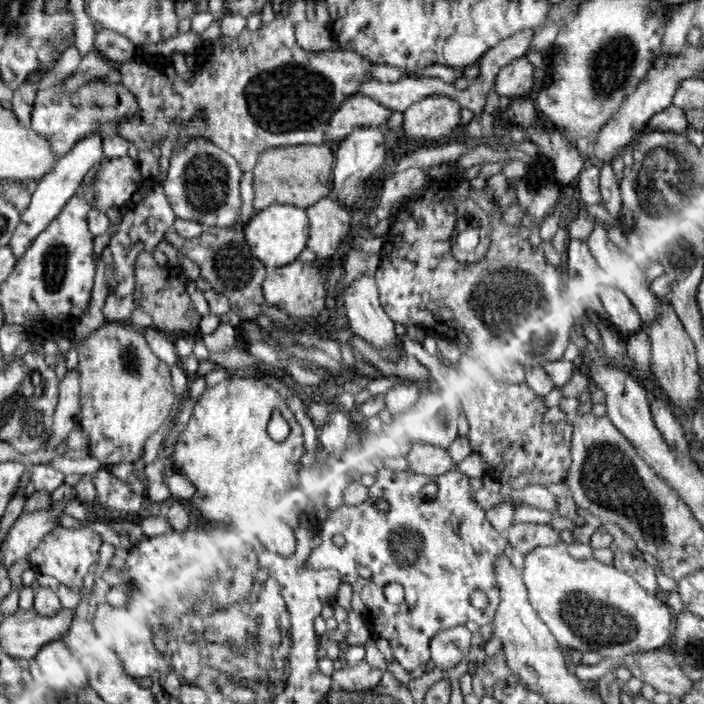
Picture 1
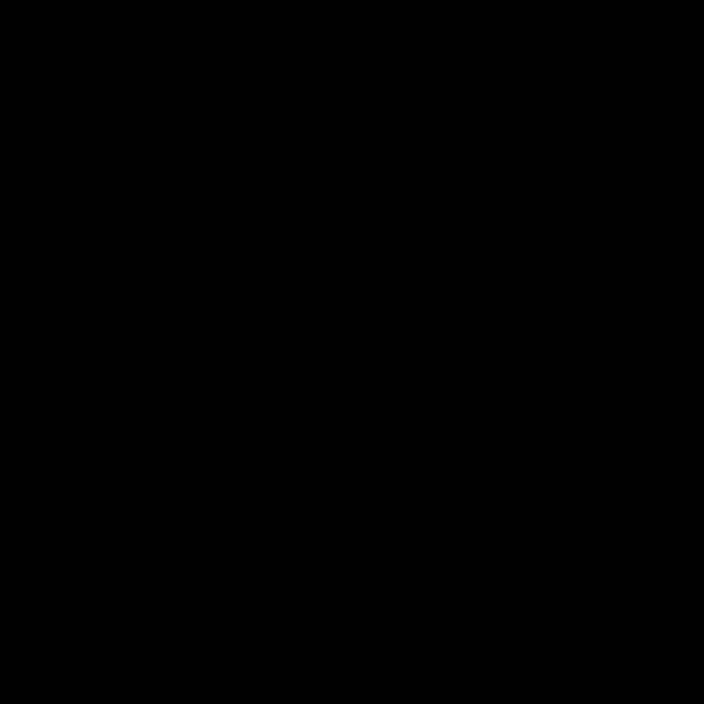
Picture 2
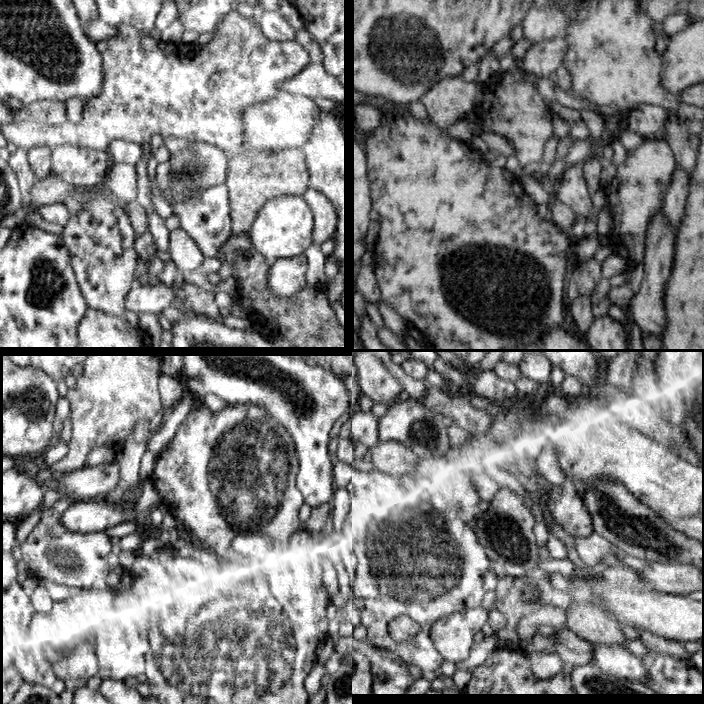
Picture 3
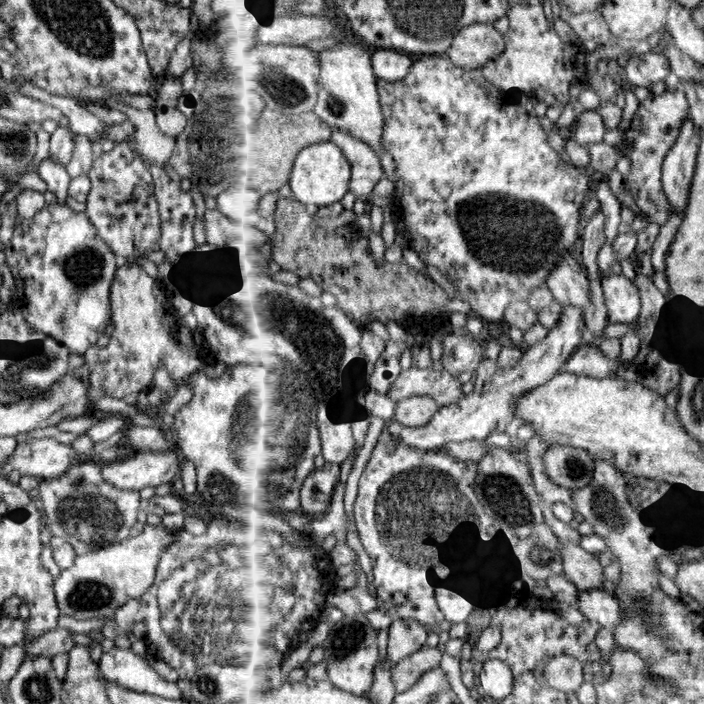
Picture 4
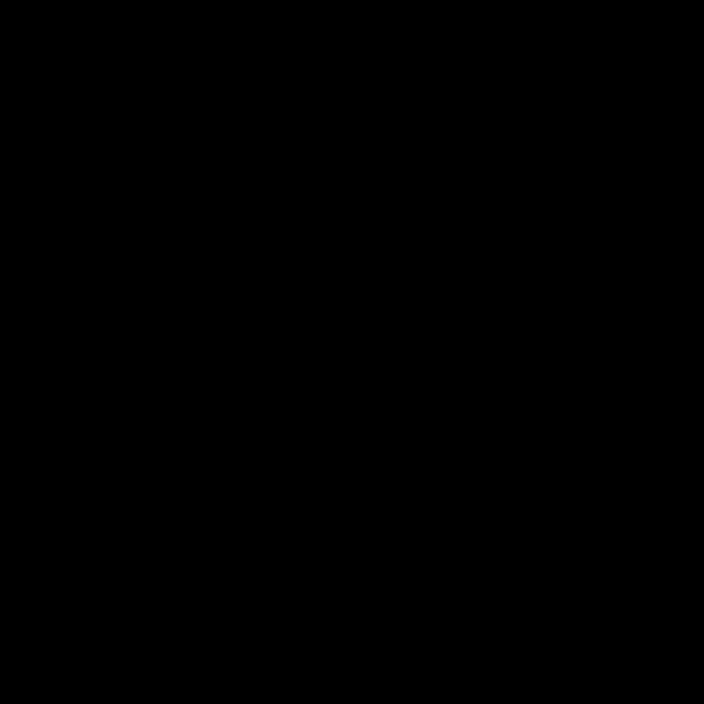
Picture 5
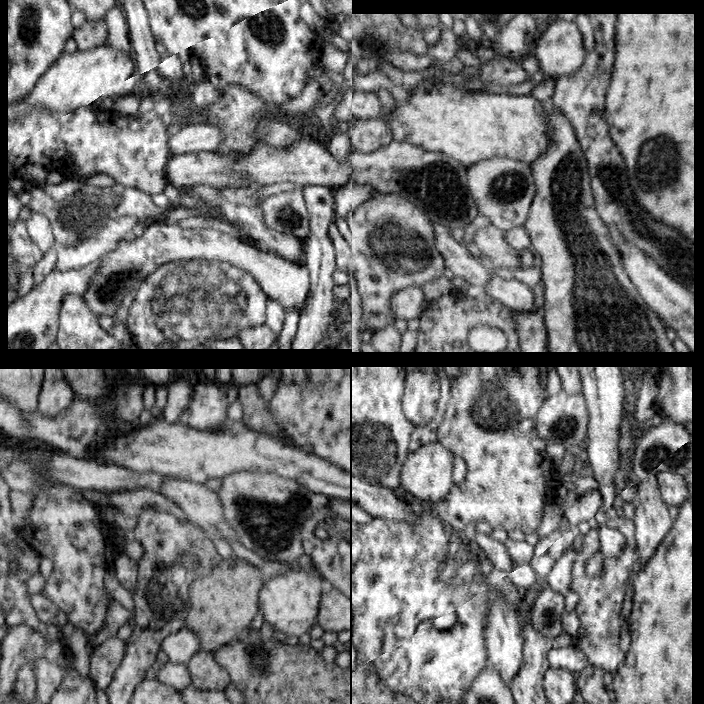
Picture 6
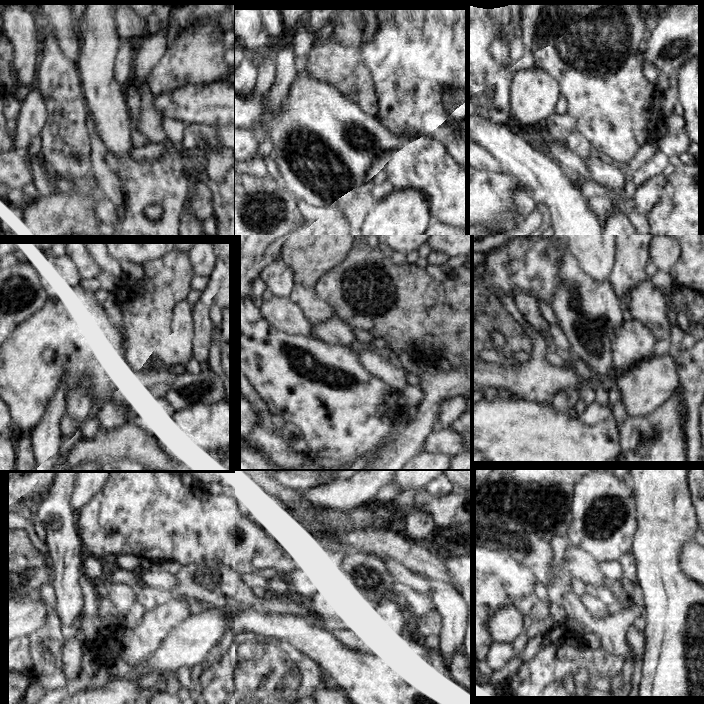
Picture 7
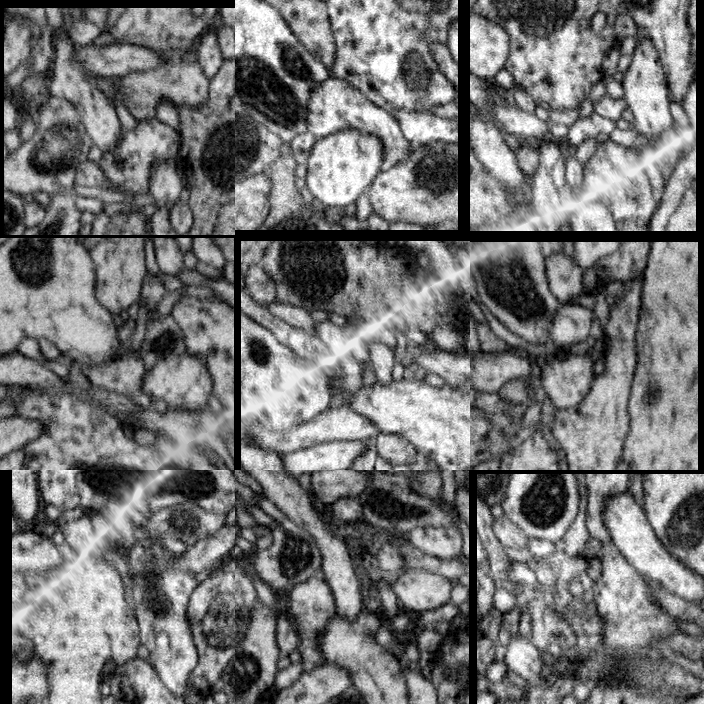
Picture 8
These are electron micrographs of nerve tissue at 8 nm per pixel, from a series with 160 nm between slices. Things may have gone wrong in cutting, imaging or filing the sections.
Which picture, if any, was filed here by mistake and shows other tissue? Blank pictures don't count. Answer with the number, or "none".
none

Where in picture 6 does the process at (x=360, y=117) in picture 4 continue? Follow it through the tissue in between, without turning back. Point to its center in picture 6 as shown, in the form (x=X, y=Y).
(x=268, y=513)

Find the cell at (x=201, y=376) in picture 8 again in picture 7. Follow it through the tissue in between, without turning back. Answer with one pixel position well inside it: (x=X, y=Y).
(x=206, y=427)

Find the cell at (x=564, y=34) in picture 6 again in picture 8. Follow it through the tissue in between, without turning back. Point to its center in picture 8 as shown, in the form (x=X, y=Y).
(x=567, y=381)

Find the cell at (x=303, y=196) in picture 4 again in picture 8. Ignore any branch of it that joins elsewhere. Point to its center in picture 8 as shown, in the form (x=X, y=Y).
(x=341, y=169)

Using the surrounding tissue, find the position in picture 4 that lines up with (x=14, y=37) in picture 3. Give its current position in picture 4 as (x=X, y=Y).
(x=42, y=6)

